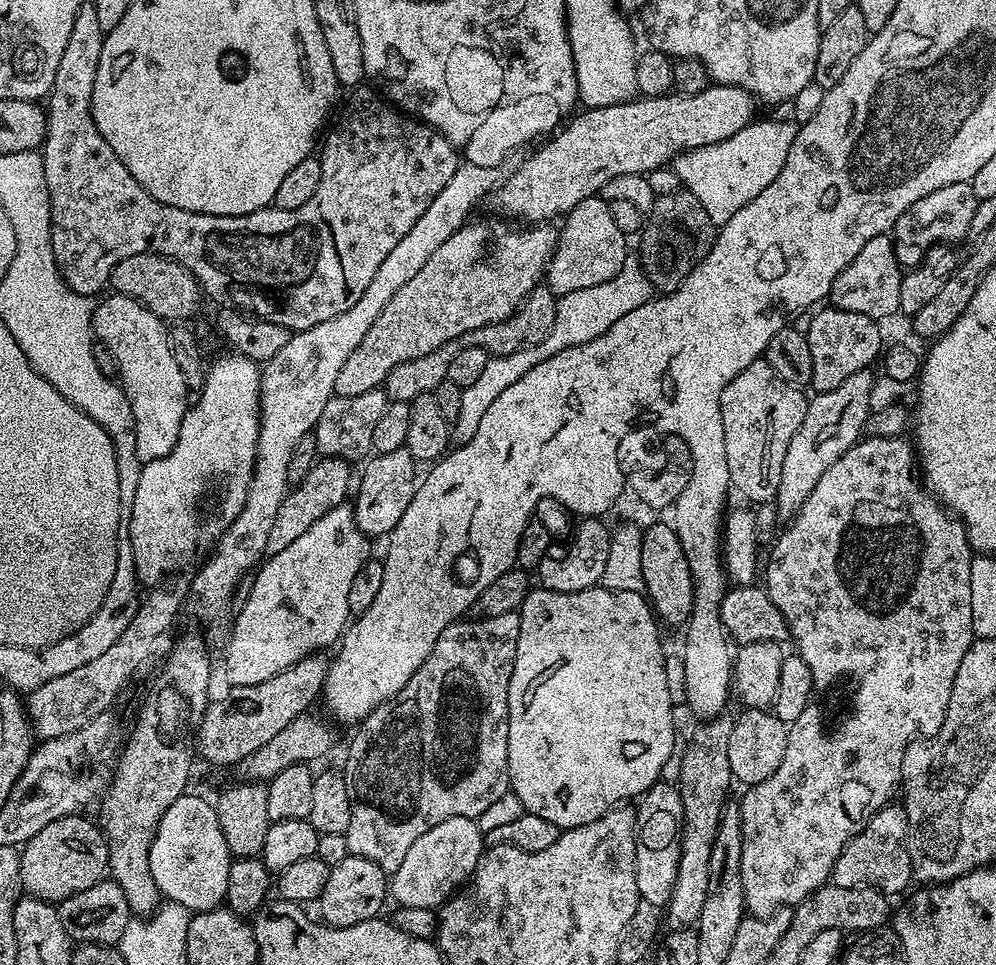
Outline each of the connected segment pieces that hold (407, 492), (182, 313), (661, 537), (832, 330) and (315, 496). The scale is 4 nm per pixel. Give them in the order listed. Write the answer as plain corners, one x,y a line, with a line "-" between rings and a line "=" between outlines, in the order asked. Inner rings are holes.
403,447
389,452
377,452
364,466
364,477
361,480
359,477
358,487
354,492
356,524
365,536
384,538
395,530
402,514
406,514
406,506
410,506
410,498
414,498
418,483
418,462
409,454
407,447
=
143,252
122,258
118,266
114,266
110,288
113,293
134,298
146,310
165,322
184,322
200,308
202,289
200,283
190,274
186,266
174,262
157,252
=
671,523
652,524
649,528
643,529
642,578
644,579
643,591
655,615
665,625
666,623
683,625
691,614
695,586
690,566
687,565
686,556
682,550
682,543
=
831,306
824,307
815,313
807,336
812,371
810,388
813,393
834,390
834,386
842,386
842,382
846,382
850,374
858,374
858,370
863,368
871,369
872,363
875,360
877,363
882,352
881,325
877,321
866,318
866,314
854,314
850,310
=
336,456
320,458
315,461
314,467
306,474
306,478
295,485
284,497
282,506
278,506
278,514
274,514
274,526
270,526
268,552
281,552
294,542
294,538
302,538
318,518
322,518
331,508
336,508
349,499
350,489
354,484
349,461
339,460
-
348,487
349,492
348,492
-
348,496
348,497
347,497

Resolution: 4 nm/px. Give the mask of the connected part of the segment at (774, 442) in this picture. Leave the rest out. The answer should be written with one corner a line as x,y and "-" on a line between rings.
762,358
742,370
722,390
720,412
723,415
726,450
722,457
729,466
731,487
756,504
771,505
778,494
786,446
798,434
808,409
805,393
790,382
778,378

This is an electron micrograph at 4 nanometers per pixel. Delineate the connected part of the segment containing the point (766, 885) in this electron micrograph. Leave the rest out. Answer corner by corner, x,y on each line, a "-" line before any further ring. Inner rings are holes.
868,436
856,441
856,445
826,474
822,474
818,486
810,490
810,498
787,521
788,529
776,540
772,553
768,556
768,569
763,569
762,580
768,590
768,597
778,606
788,623
791,643
796,643
795,651
810,666
812,675
812,698
802,714
793,724
788,725
786,754
778,770
766,778
766,782
745,787
744,797
738,800
742,814
742,890
744,907
753,916
768,916
774,910
785,906
795,906
807,896
829,883
834,862
838,854
853,836
857,836
870,822
878,810
882,810
893,799
892,791
897,791
902,780
902,758
908,745
917,738
931,738
938,734
946,718
946,706
950,702
950,690
954,686
954,674
970,650
974,633
972,630
972,607
970,606
970,566
974,559
974,549
968,542
968,531
964,523
956,519
922,483
918,475
918,456
911,443
899,436

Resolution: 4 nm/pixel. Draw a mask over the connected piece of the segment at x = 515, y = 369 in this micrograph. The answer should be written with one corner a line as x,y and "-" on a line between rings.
630,258
622,266
622,270
618,270
618,274
610,278
610,282
586,286
586,290
574,290
574,294
559,297
556,302
556,321
546,338
542,338
542,342
531,344
529,348
517,352
493,355
486,362
482,375
475,380
474,386
464,389
464,405
462,410
458,410
458,418
454,422
455,439
457,436
460,444
470,442
470,438
478,434
478,422
482,422
482,414
486,414
494,398
498,398
498,394
502,394
506,386
514,386
514,382
518,382
518,378
522,378
530,369
538,366
538,362
606,334
606,330
610,330
610,326
614,326
618,318
626,318
630,310
638,310
647,300
653,299
653,296
652,283
646,278
639,259

